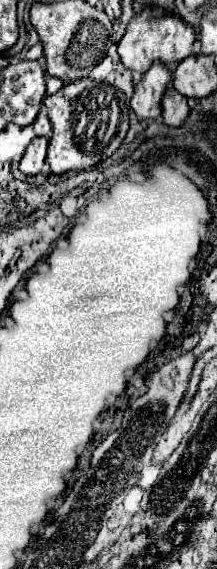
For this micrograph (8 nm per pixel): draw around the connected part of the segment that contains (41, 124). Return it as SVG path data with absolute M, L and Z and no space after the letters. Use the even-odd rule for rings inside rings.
M41 111L37 115L37 121L33 123L33 129L35 129L35 135L45 135L45 137L51 135L51 123L49 123L49 117L47 117L45 111Z

